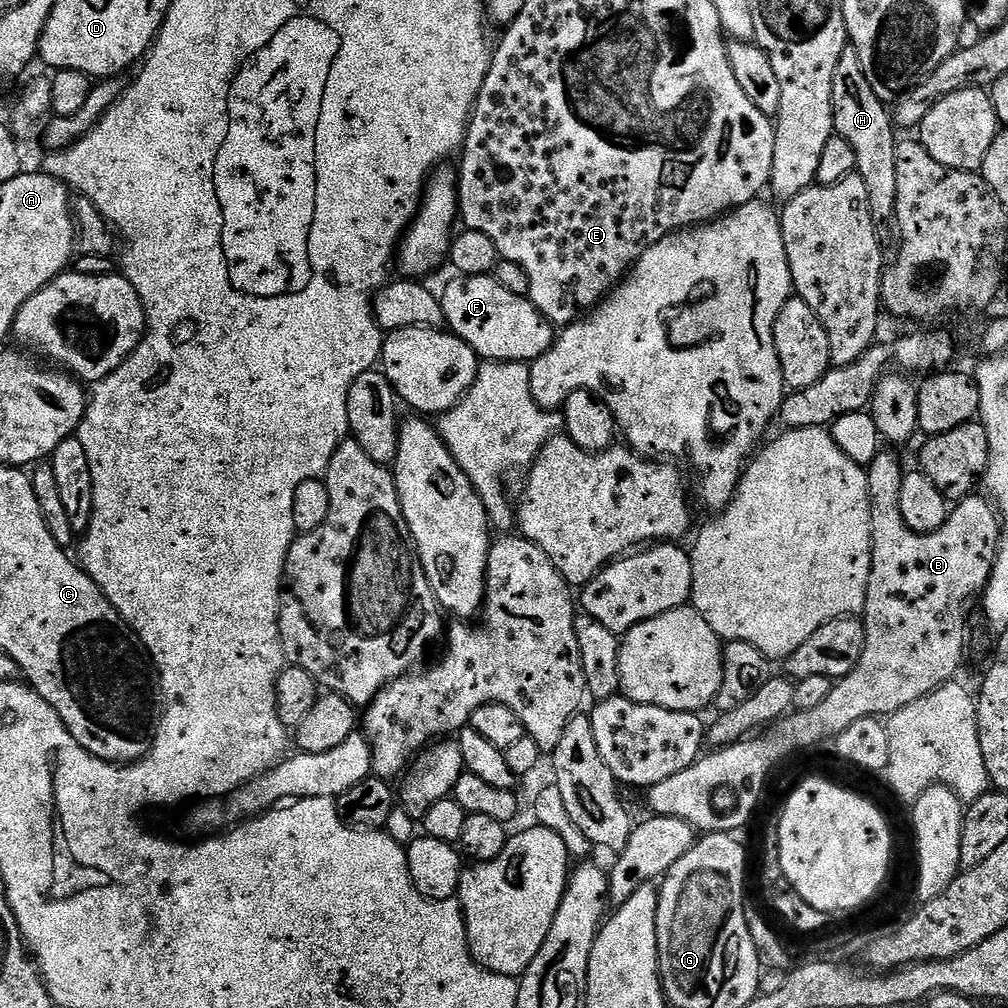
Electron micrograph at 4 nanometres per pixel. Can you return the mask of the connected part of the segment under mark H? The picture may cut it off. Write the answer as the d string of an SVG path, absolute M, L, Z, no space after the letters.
M847 47L834 70L834 132L846 138L854 149L856 158L855 175L862 178L866 185L866 194L870 198L870 214L877 226L893 219L898 194L898 169L896 168L896 142L898 129L894 123L889 105L874 94L874 86L866 82L862 62L858 62L858 50Z

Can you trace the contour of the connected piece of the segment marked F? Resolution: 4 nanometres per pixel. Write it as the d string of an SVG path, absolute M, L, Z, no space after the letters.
M491 276L451 277L453 280L439 293L444 311L445 325L460 336L476 352L481 361L531 362L546 349L554 339L553 325L541 314L527 296L510 294L506 286Z

